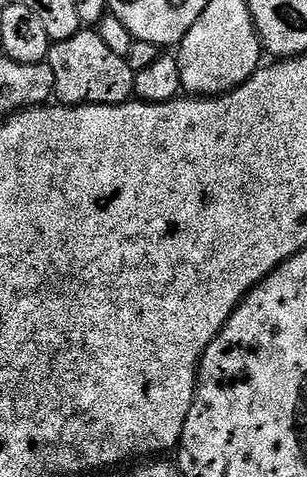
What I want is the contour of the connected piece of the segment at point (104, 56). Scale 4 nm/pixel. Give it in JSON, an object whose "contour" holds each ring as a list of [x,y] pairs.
{"contour":[[[82,28],[81,32],[71,35],[71,39],[52,42],[47,63],[51,71],[55,71],[53,97],[62,105],[122,105],[133,97],[134,71],[129,66],[128,57],[115,55],[92,28]]]}

